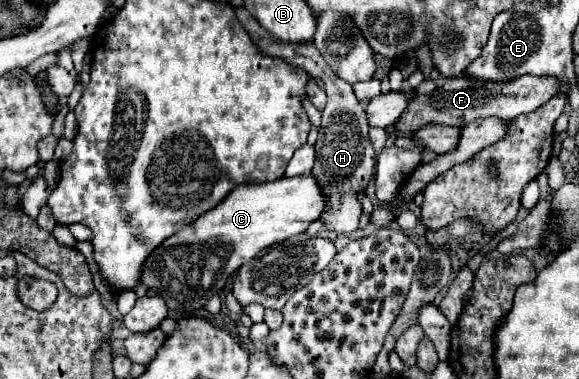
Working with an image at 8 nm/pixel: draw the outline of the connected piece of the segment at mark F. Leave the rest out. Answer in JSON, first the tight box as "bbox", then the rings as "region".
{"bbox":[395,76,561,132],"region":[[[457,76],[447,78],[441,88],[437,88],[433,94],[417,94],[409,108],[403,112],[403,116],[395,122],[395,128],[401,132],[415,132],[425,124],[445,124],[445,126],[457,126],[463,128],[473,120],[479,118],[499,118],[499,120],[513,120],[519,114],[531,112],[543,102],[547,102],[551,96],[557,94],[557,82],[561,82],[555,76],[519,76],[513,80],[497,82],[497,80],[477,80],[469,76]]]}

